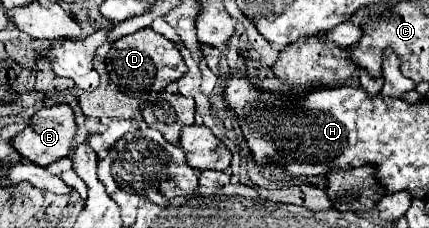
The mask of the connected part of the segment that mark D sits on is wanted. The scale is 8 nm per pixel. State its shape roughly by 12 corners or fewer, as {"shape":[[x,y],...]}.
{"shape":[[151,28],[115,40],[105,62],[121,92],[145,100],[187,72]]}

